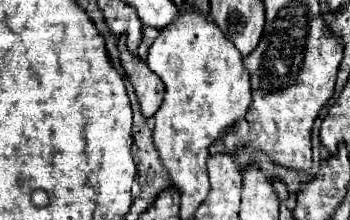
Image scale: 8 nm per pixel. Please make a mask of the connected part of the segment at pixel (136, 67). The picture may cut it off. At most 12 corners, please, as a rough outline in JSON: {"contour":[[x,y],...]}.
{"contour":[[119,36],[121,66],[135,88],[141,114],[151,118],[163,100],[161,78],[131,54]]}

